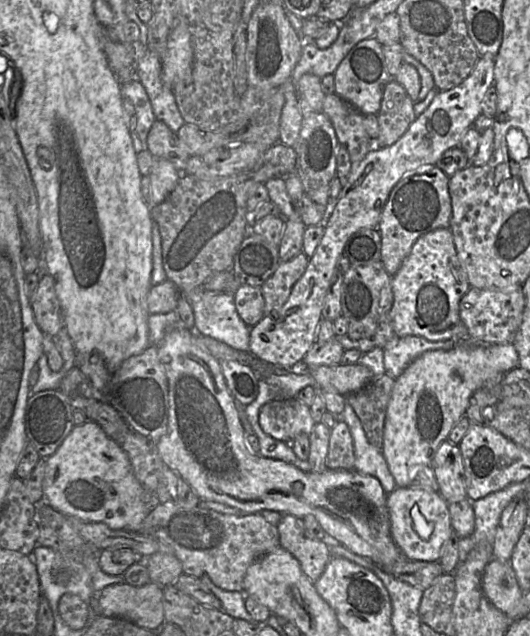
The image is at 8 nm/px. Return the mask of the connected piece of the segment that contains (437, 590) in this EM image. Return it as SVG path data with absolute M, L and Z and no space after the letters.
M443 574L424 590L419 613L422 617L432 612L451 608L454 598L454 574Z

